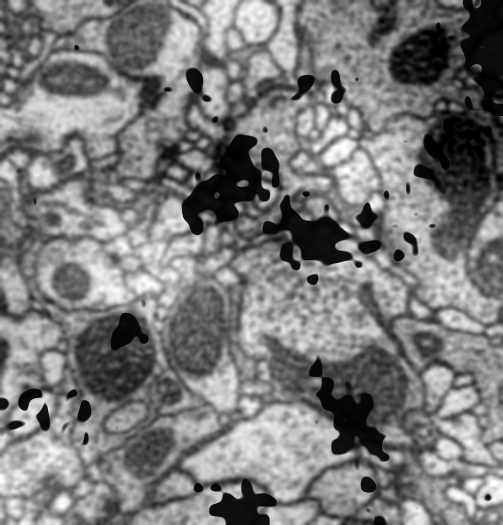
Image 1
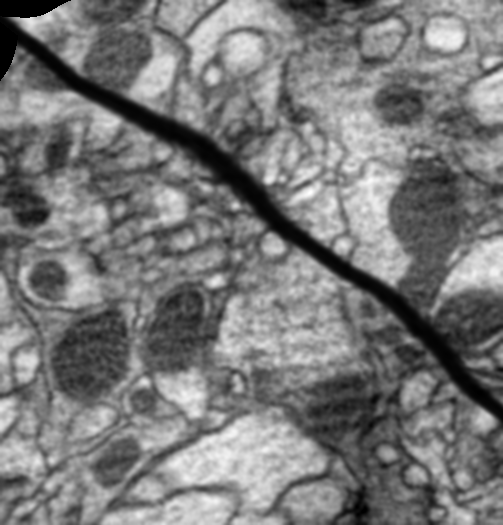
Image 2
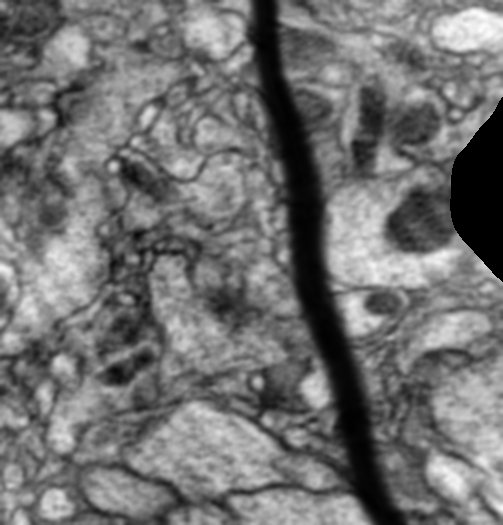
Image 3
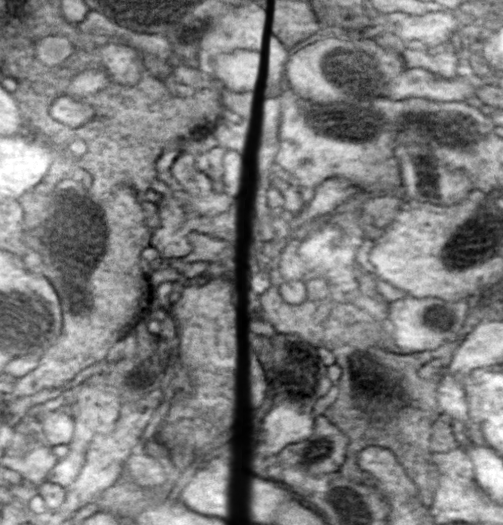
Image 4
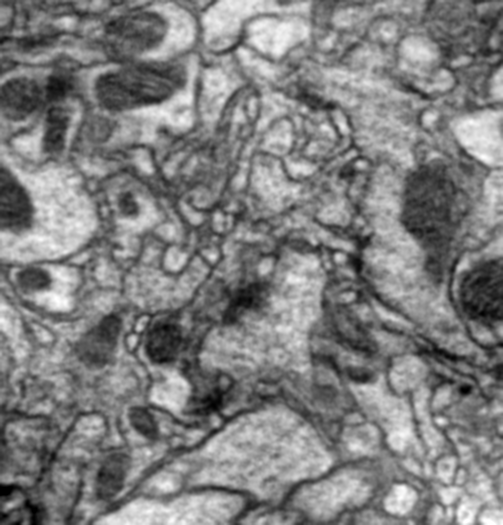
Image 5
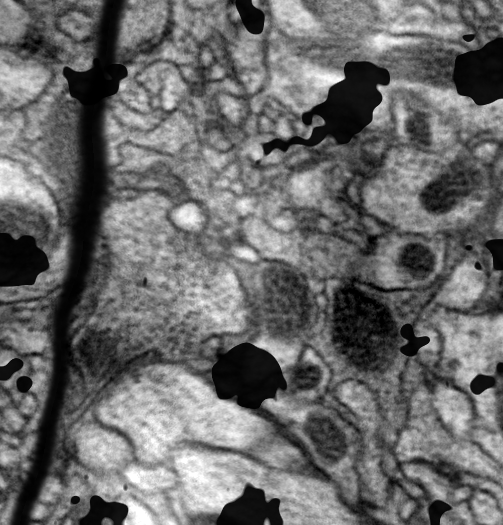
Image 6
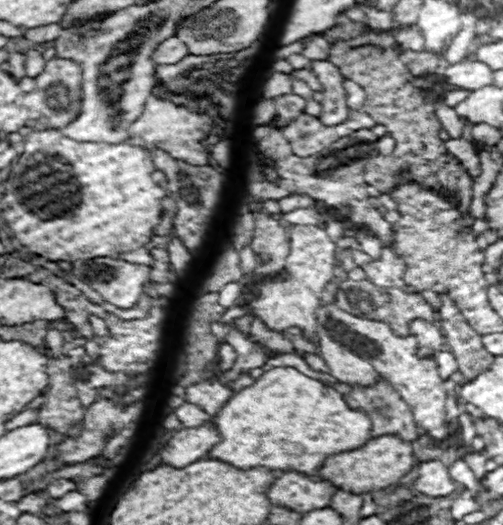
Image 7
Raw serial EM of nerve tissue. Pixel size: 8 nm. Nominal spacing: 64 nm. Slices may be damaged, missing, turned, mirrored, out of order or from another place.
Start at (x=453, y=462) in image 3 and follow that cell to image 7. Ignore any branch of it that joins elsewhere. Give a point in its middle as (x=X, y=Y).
(x=17, y=451)

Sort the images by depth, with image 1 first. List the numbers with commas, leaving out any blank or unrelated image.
1, 2, 6, 4, 5, 3, 7

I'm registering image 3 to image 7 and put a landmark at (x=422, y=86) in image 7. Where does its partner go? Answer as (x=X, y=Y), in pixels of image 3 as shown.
(x=85, y=104)

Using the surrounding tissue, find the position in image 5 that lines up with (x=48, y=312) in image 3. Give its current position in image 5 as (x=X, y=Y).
(x=423, y=311)

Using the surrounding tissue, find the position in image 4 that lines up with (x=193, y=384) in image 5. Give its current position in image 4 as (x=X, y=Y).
(x=266, y=415)

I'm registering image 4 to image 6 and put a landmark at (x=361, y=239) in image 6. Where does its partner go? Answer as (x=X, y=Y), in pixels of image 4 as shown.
(x=375, y=305)

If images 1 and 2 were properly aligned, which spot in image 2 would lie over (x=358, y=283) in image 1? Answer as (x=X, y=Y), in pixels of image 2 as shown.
(x=343, y=296)

